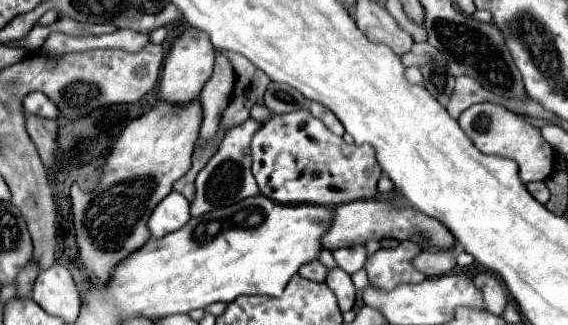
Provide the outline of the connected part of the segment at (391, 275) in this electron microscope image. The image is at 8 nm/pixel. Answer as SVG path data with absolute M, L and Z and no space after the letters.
M404 241L396 249L380 249L372 257L366 259L364 269L368 271L370 285L382 291L392 291L394 287L402 283L420 283L426 277L412 269L412 257L420 253L422 249L412 243Z

